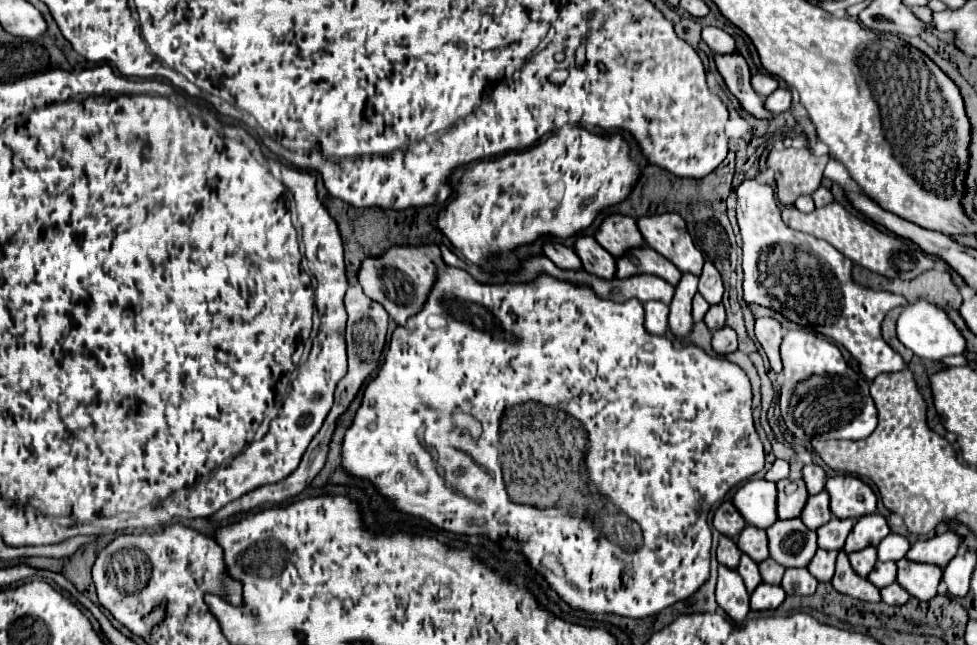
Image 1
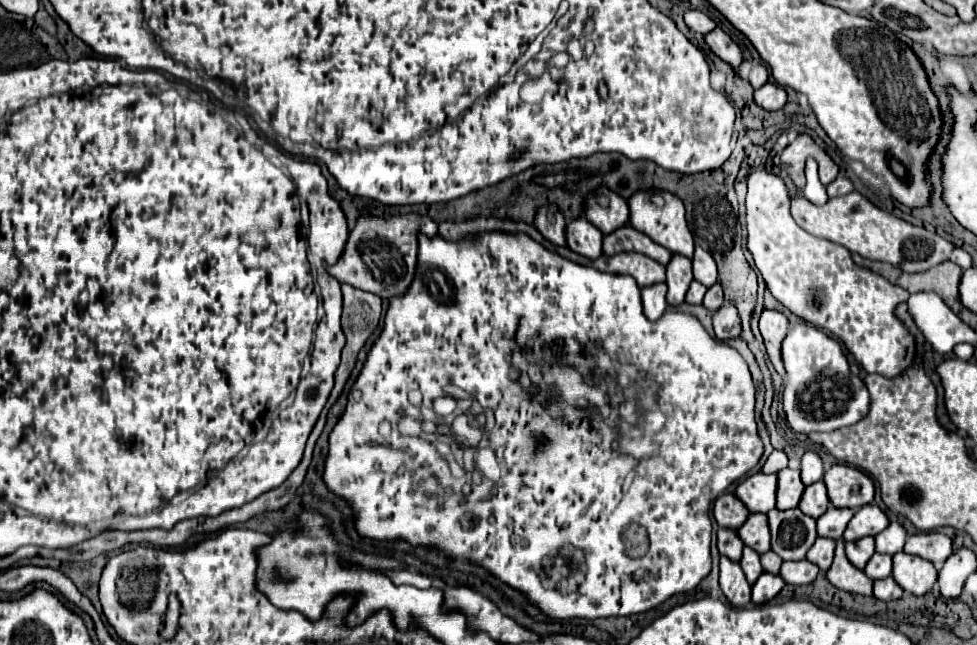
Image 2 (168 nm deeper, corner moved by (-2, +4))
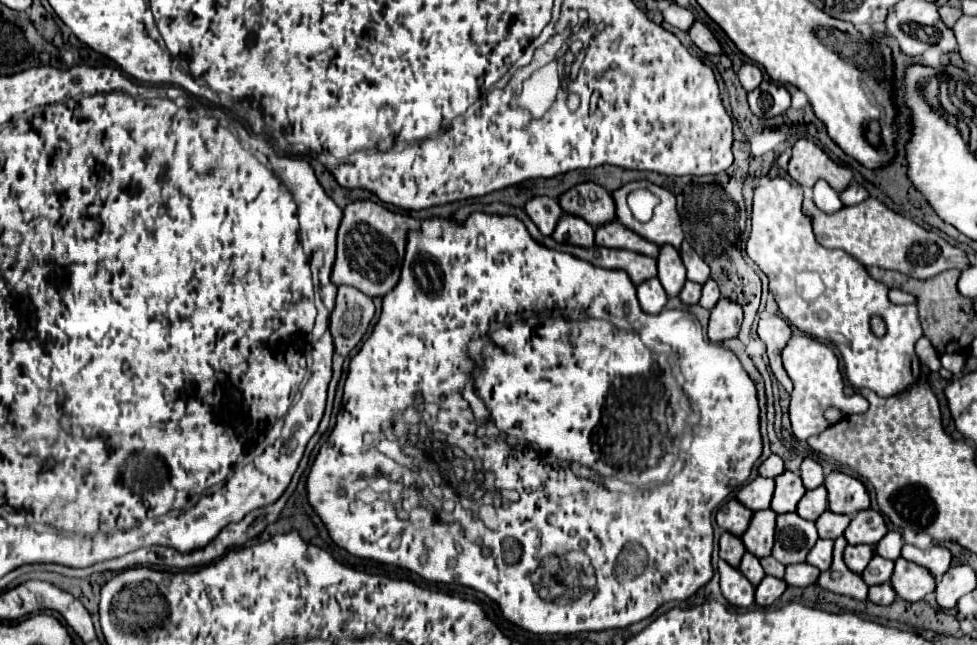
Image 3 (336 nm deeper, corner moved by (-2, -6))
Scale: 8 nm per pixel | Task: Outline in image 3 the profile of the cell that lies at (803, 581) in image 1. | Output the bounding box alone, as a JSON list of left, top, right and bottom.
[784,562,820,586]

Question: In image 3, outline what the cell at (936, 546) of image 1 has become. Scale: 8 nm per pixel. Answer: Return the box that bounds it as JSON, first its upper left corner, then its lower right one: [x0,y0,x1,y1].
[902,544,952,580]

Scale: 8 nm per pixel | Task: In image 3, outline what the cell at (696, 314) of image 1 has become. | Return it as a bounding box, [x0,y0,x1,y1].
[680,280,702,304]

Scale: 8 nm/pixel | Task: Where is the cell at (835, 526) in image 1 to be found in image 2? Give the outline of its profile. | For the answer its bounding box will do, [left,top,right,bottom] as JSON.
[818,506,854,540]

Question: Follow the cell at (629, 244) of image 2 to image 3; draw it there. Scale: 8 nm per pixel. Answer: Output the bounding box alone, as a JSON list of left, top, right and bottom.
[596,220,658,258]

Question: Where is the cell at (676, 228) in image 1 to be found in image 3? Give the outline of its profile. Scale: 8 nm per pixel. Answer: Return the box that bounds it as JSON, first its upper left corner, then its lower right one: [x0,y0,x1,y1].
[612,180,684,248]

